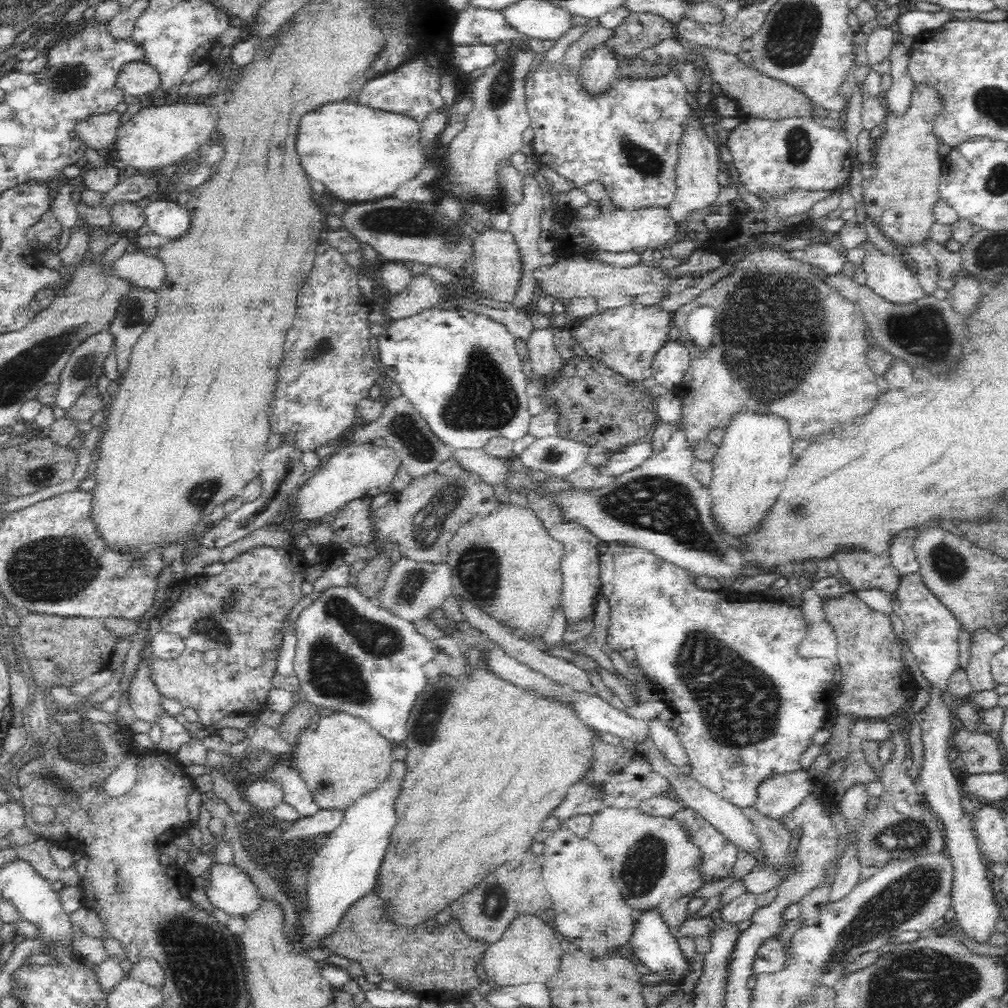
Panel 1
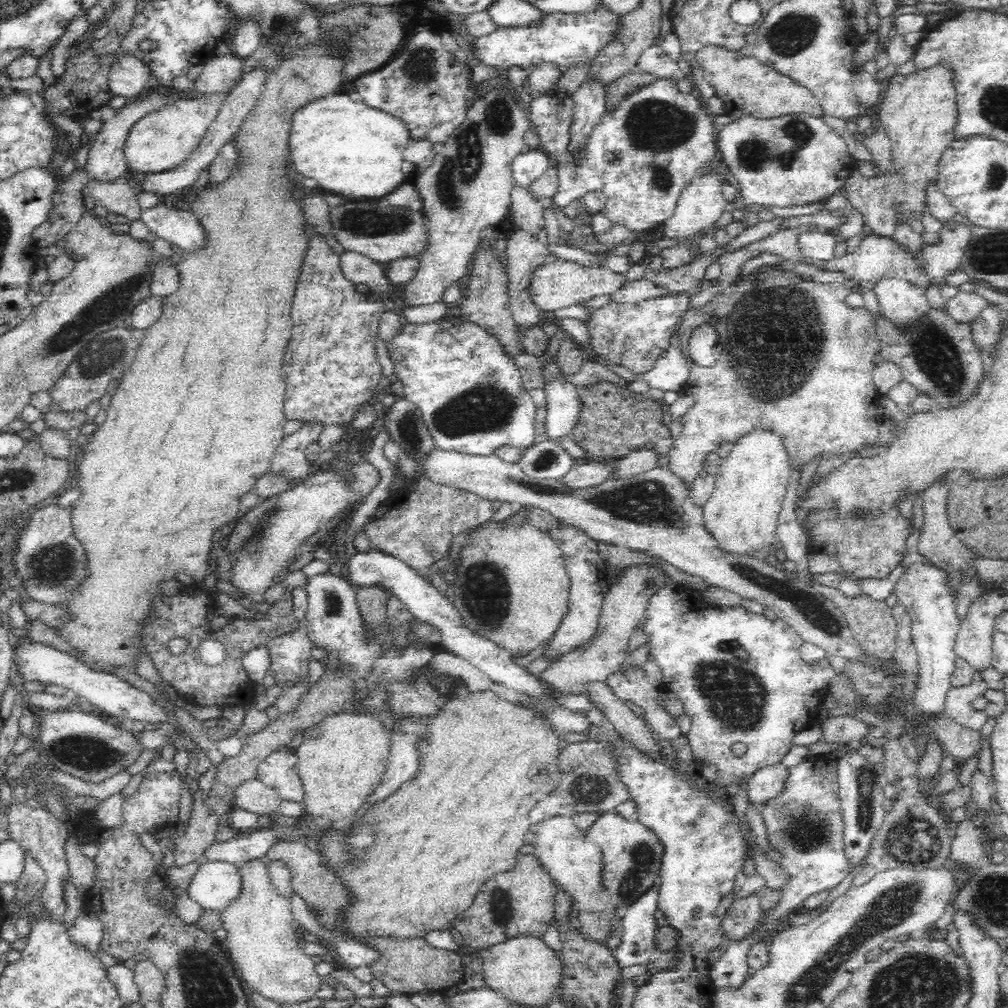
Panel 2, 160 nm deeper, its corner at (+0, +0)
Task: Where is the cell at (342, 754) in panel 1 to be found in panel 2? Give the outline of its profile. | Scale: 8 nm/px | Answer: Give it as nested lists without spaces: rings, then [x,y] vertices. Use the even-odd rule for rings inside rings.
[[[356,711],[334,713],[305,731],[302,744],[294,751],[304,790],[305,816],[324,816],[336,825],[343,824],[378,788],[385,773],[392,734],[378,719]]]

